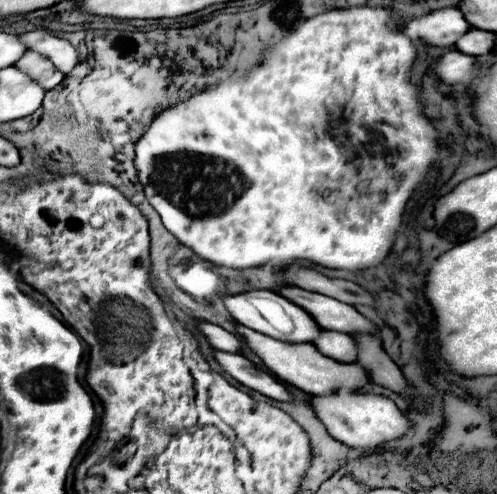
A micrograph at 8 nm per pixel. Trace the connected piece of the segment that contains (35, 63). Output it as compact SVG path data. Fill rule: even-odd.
M24 52L24 56L16 62L16 68L28 74L46 90L54 88L64 78L62 72L56 72L56 68L52 68L50 60L44 60L44 56L36 56L36 52Z

